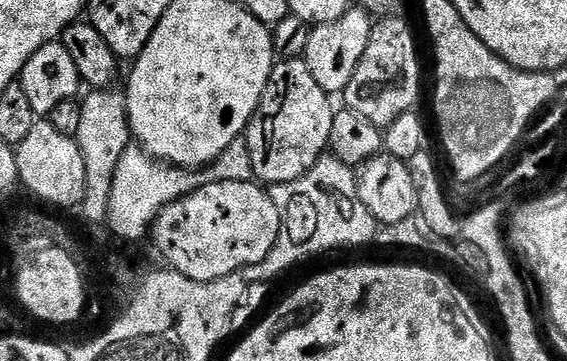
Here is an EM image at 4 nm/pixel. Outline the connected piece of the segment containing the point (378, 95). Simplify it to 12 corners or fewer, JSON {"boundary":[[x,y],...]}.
{"boundary":[[381,17],[343,96],[382,129],[421,95],[417,39]]}

